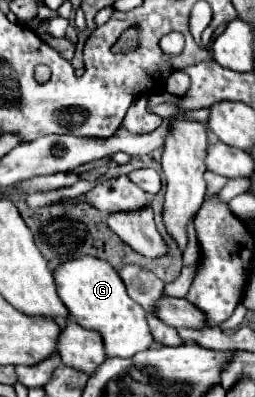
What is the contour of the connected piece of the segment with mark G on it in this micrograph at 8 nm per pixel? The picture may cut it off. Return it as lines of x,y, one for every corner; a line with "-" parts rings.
81,255
57,265
53,277
57,283
57,293
67,305
73,321
103,335
107,357
131,357
151,347
153,335
147,323
145,309
127,295
123,279
109,261
97,259
93,255

